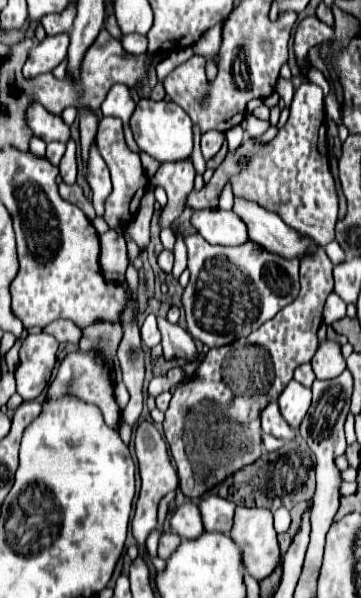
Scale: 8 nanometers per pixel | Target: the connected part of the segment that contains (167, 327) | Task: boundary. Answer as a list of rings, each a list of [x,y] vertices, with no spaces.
[[[157,319],[157,323],[159,323],[161,337],[163,337],[165,361],[173,361],[173,359],[183,359],[185,363],[197,361],[199,353],[193,343],[193,337],[189,337],[187,330],[178,324],[169,323],[167,319]]]

